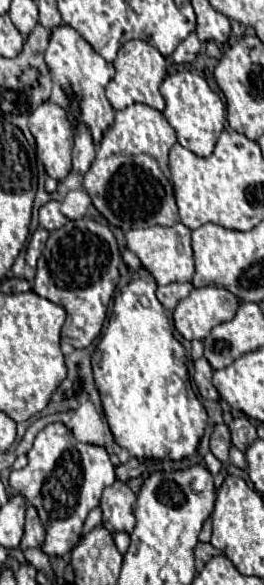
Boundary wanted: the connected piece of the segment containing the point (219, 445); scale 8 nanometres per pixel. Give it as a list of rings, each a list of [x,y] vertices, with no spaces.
[[[225,424],[215,426],[213,434],[211,434],[211,452],[221,460],[221,462],[229,462],[229,446],[231,446],[231,434],[229,428]]]

